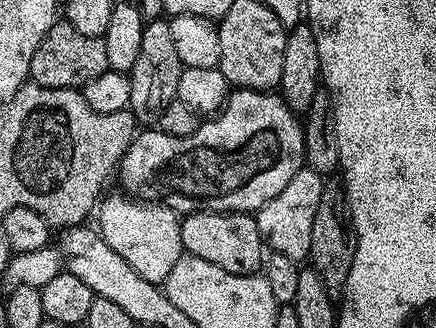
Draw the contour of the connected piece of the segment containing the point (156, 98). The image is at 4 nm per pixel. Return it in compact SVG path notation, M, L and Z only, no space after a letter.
M166 19L146 21L141 34L141 51L137 53L137 62L130 70L129 111L143 126L154 125L161 118L165 106L173 102L177 94L177 82L183 73L181 58L177 58L177 49L173 43L173 30Z

